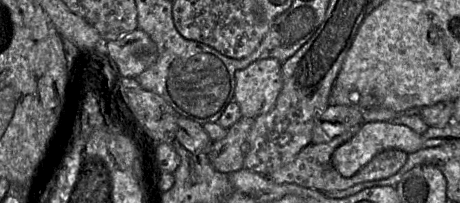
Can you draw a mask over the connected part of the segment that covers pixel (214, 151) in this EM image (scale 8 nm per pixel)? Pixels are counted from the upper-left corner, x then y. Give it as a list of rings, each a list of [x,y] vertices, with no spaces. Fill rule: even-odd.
[[[241,118],[231,126],[226,136],[213,142],[207,157],[217,171],[229,174],[244,168],[244,154],[248,151],[247,137],[254,118]]]

